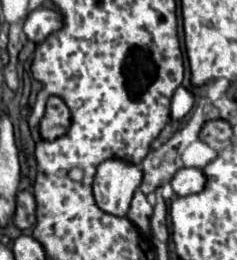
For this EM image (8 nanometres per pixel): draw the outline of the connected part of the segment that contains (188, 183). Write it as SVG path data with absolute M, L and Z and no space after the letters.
M180 169L176 171L176 175L172 177L172 189L176 195L192 195L204 189L206 177L200 169Z

